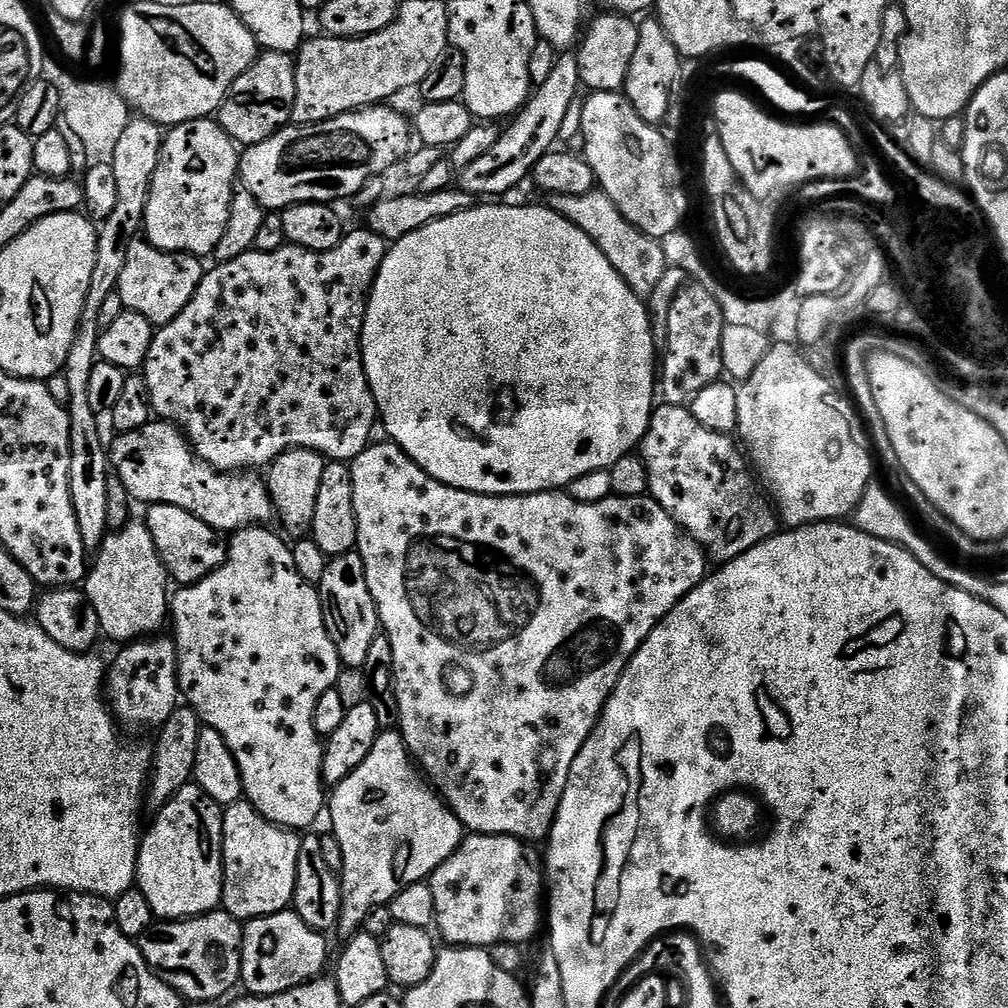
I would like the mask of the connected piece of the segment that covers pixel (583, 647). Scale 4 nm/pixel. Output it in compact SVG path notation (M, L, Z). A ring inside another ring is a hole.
M391 442L386 444L369 443L368 447L362 450L362 454L358 454L356 459L351 461L350 467L354 478L354 514L358 518L356 551L359 552L364 563L366 586L370 586L370 594L376 603L376 613L380 615L381 629L388 637L390 650L394 650L394 678L396 679L396 697L400 711L398 731L404 737L404 745L408 747L413 761L422 769L423 775L431 781L435 791L439 793L444 803L451 808L453 814L460 819L460 823L469 833L482 836L516 836L525 842L547 841L552 824L556 821L558 806L562 802L562 794L566 790L566 782L570 778L570 770L574 766L574 758L578 758L578 750L582 750L586 738L596 728L600 715L604 712L608 695L616 689L616 684L620 680L625 666L632 661L633 654L640 649L644 639L657 628L662 622L662 618L666 618L666 614L670 614L670 610L674 610L674 606L678 606L678 602L682 598L686 598L686 594L694 591L705 576L709 575L710 557L708 553L691 534L677 525L676 520L669 512L664 510L649 495L624 498L613 494L607 500L593 504L578 502L564 490L531 492L528 496L480 496L476 492L467 492L461 488L452 488L448 484L438 482L433 476L423 472L401 448Z

